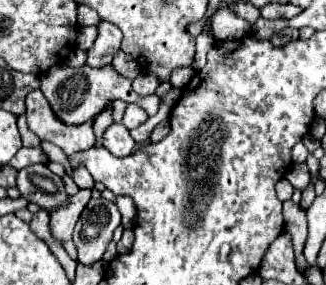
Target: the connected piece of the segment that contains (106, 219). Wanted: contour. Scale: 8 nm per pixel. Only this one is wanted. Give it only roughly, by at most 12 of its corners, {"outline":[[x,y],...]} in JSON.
{"outline":[[91,199],[75,225],[79,263],[99,261],[121,225],[113,201]]}

